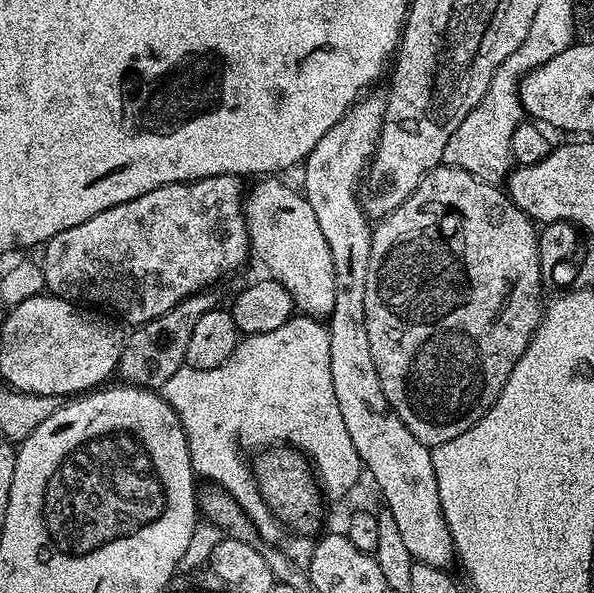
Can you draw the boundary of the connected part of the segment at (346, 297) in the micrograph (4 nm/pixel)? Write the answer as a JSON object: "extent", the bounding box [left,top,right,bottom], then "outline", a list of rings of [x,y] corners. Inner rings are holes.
{"extent":[301,95,455,569],"outline":[[[367,95],[357,100],[349,110],[312,146],[306,155],[302,172],[301,191],[306,197],[308,206],[316,213],[316,222],[320,222],[320,230],[328,241],[328,250],[332,250],[332,266],[336,270],[336,299],[332,301],[332,310],[328,317],[328,362],[332,362],[332,390],[336,390],[336,406],[340,406],[340,415],[344,418],[344,427],[352,437],[352,446],[356,446],[356,454],[362,460],[363,469],[374,479],[376,487],[382,491],[385,507],[396,518],[396,527],[400,530],[404,546],[408,546],[408,554],[414,561],[428,566],[449,569],[455,563],[454,543],[448,524],[444,522],[444,514],[440,506],[440,492],[436,490],[436,474],[430,457],[431,449],[422,444],[400,422],[400,418],[390,408],[388,398],[384,398],[384,390],[380,390],[380,374],[376,374],[376,362],[372,362],[372,350],[368,343],[368,322],[364,322],[364,286],[368,286],[368,254],[372,250],[370,234],[371,221],[362,208],[360,185],[367,175],[374,152],[382,137],[384,114],[386,113],[386,96]]]}

